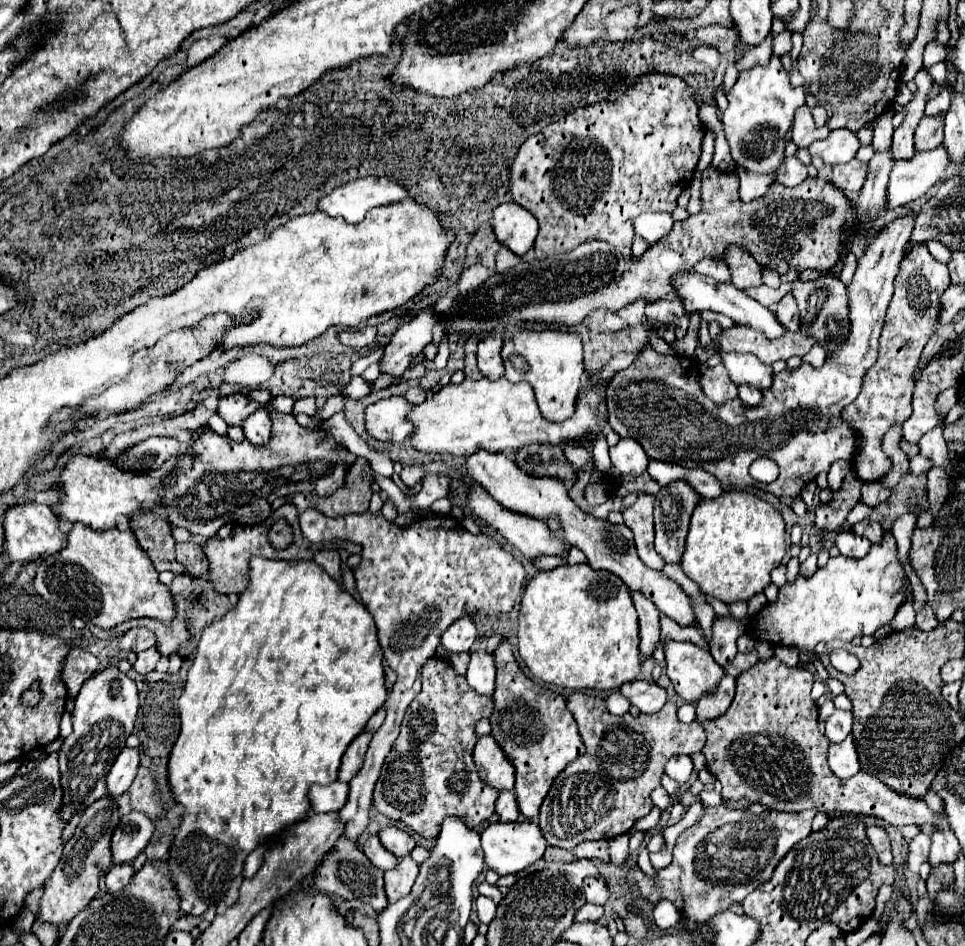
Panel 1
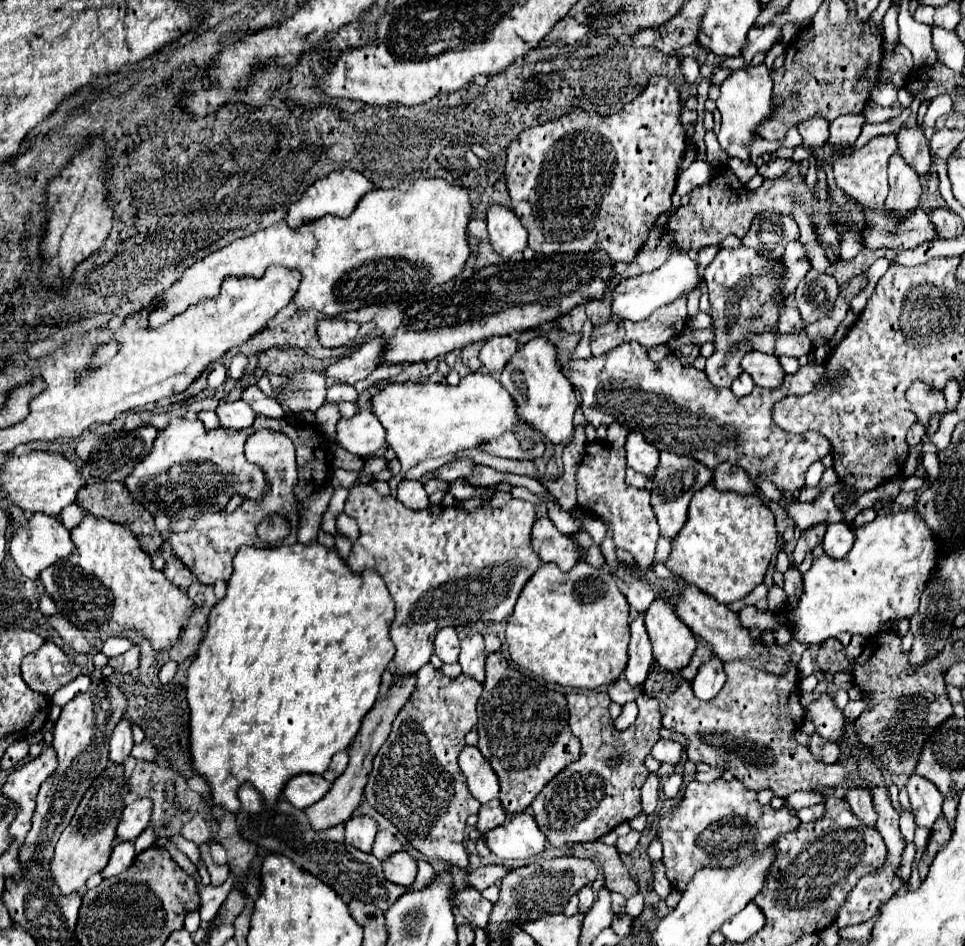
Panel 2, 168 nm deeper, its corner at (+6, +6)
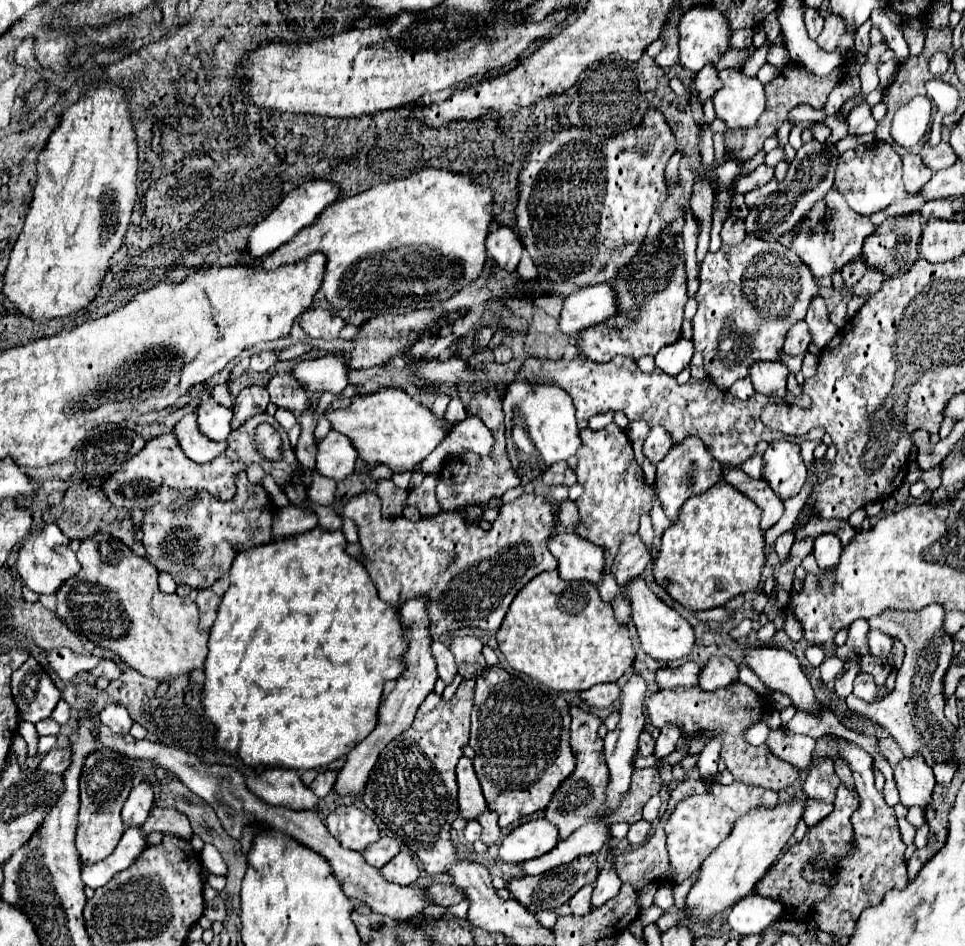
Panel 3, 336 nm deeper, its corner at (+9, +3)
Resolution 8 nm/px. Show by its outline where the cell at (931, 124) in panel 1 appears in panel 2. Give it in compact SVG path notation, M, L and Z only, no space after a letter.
M920 125L910 127L910 129L900 129L896 133L898 137L898 147L904 153L904 159L920 173L926 175L930 173L932 161L930 161L930 151L928 151L928 141L924 137L924 131Z

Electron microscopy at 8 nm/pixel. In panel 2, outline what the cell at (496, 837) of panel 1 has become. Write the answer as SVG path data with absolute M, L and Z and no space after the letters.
M520 813L486 835L488 849L500 859L528 859L546 849L546 837L530 813Z

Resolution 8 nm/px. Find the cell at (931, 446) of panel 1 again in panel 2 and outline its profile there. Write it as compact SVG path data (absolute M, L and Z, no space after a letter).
M926 453L924 459L922 459L922 463L924 463L926 473L928 473L926 477L930 477L930 479L938 477L938 455L936 453Z

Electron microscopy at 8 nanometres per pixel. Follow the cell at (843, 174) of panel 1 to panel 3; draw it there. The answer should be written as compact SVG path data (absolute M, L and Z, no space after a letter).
M873 142L867 144L867 148L859 146L855 150L847 150L845 154L841 154L835 170L835 184L847 200L847 204L861 216L881 212L895 200L905 198L907 194L901 180L901 156L887 142Z

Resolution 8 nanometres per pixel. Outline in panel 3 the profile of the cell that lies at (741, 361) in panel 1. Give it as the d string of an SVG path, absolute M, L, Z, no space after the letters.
M757 362L749 368L751 382L755 392L765 396L779 396L785 398L787 394L787 376L789 370L781 362Z

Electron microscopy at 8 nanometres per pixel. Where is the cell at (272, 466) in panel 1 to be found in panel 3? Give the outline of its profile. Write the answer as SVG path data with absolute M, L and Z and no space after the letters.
M261 414L261 416L253 416L251 420L247 420L239 430L231 432L229 436L229 448L213 462L209 464L193 464L193 460L189 460L183 452L181 446L177 444L173 434L165 434L159 438L153 438L145 444L145 448L135 454L133 458L129 458L121 470L117 470L115 474L111 474L105 482L103 482L103 492L107 494L109 502L113 506L123 506L127 510L133 508L149 508L153 504L165 504L165 506L183 506L187 504L195 492L199 490L207 490L211 496L219 498L221 502L227 502L233 498L235 494L235 476L239 470L245 470L247 466L259 462L263 466L265 472L273 474L275 482L281 486L285 482L291 480L293 472L297 470L299 462L295 458L295 454L291 452L289 446L289 438L283 436L283 444L285 444L285 452L281 456L279 462L271 462L267 458L263 458L255 443L255 430L259 424L271 424L273 416Z

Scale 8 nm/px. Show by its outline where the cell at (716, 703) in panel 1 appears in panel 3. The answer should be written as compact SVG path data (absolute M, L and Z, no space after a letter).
M715 654L709 658L707 666L701 670L699 686L703 690L725 688L731 682L735 682L737 676L739 676L739 668L735 666L735 662L725 654Z

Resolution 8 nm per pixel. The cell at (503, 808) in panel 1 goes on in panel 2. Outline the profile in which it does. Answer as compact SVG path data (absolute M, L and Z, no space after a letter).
M492 799L492 801L488 801L480 807L476 829L480 833L486 833L488 829L494 829L494 827L502 825L504 821L506 821L506 811L504 811L500 799Z

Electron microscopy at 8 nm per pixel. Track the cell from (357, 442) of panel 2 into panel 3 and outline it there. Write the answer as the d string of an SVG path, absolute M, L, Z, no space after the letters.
M329 432L325 440L317 444L317 460L315 470L327 478L333 478L335 482L345 480L349 474L353 474L357 462L357 454L353 452L353 444L345 440L339 432Z

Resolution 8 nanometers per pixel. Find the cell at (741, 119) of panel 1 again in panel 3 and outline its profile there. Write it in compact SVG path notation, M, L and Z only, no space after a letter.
M735 68L721 70L719 80L723 86L711 98L717 118L731 130L755 126L765 110L763 84L757 78L749 78Z

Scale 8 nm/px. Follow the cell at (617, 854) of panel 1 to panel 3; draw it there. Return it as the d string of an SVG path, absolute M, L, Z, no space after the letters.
M639 820L639 822L631 824L631 826L629 826L629 834L627 834L629 844L641 844L641 842L647 838L649 828L651 828L651 824L649 824L647 820Z

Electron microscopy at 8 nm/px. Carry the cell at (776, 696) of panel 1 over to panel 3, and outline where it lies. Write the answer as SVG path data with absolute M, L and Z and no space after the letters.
M733 682L727 688L719 688L715 692L705 692L701 688L683 688L683 686L663 688L647 698L647 718L655 728L661 728L669 722L677 722L681 724L685 734L697 734L703 728L711 728L715 734L723 732L721 760L725 760L735 780L779 792L795 784L799 770L793 768L789 762L773 756L767 750L767 746L749 746L743 738L745 730L757 724L765 716L763 710L767 710L765 700L755 690L751 690L741 682Z

